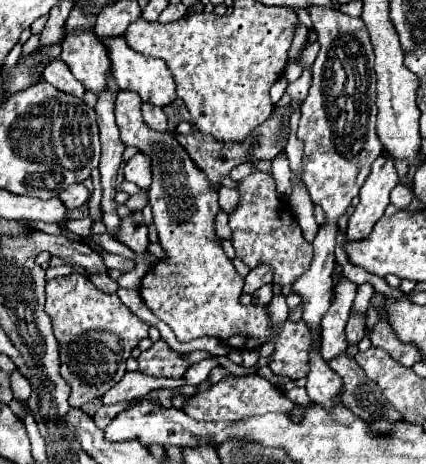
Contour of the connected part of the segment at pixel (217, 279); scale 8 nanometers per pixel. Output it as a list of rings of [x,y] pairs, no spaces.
[[[119,91],[115,99],[115,117],[121,129],[121,137],[125,145],[139,147],[141,153],[149,155],[153,161],[153,183],[149,187],[149,201],[153,207],[153,219],[159,233],[159,241],[167,251],[165,259],[159,259],[141,281],[141,297],[145,305],[163,319],[175,333],[179,341],[191,341],[197,337],[219,337],[225,345],[233,349],[255,349],[263,345],[271,335],[271,323],[267,315],[267,307],[241,305],[239,297],[243,291],[243,277],[231,265],[231,259],[223,253],[217,243],[217,235],[213,231],[213,217],[219,211],[219,195],[215,187],[190,159],[185,149],[177,142],[173,134],[151,131],[141,117],[141,97],[133,91]]]

